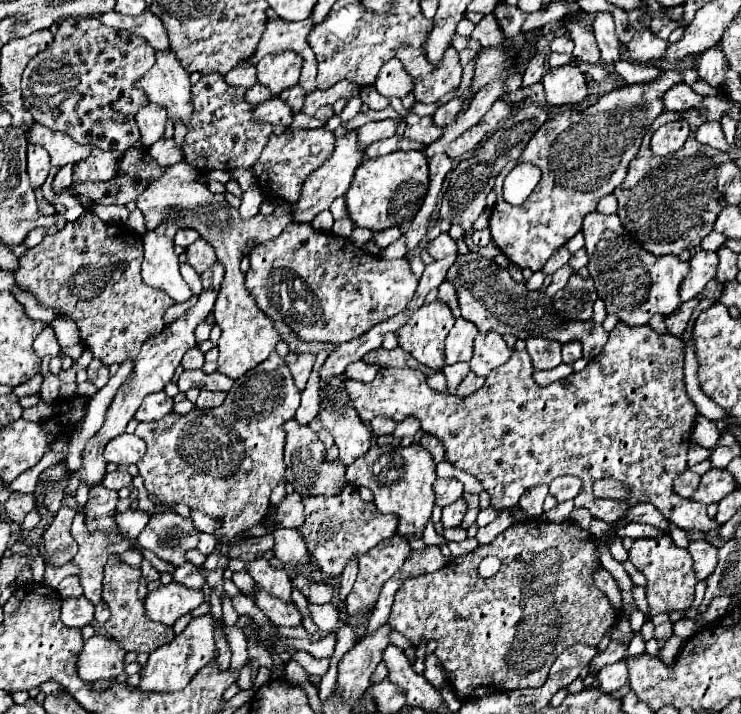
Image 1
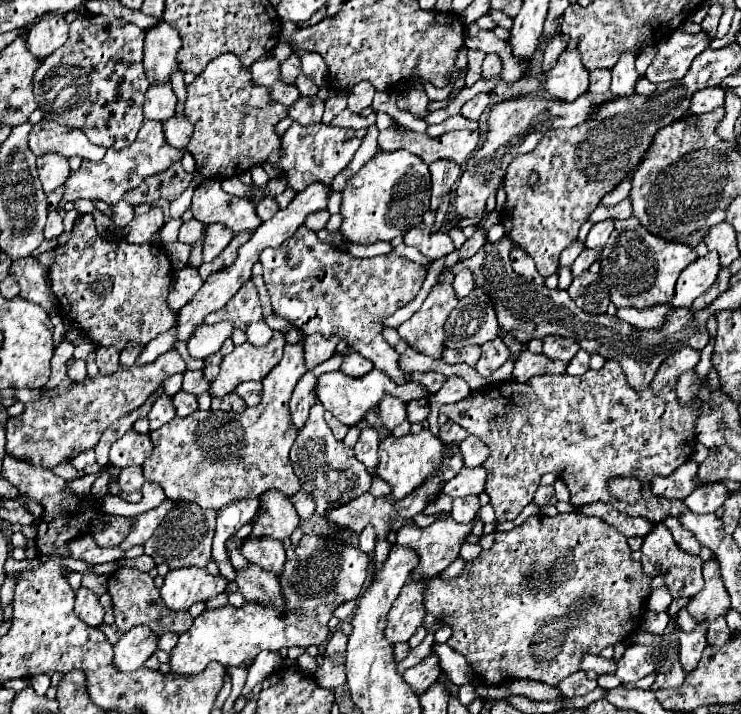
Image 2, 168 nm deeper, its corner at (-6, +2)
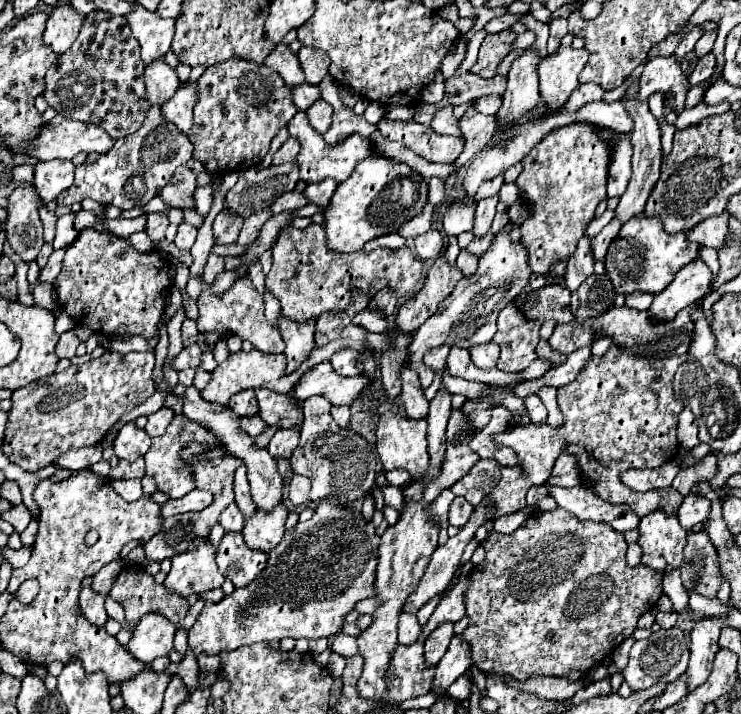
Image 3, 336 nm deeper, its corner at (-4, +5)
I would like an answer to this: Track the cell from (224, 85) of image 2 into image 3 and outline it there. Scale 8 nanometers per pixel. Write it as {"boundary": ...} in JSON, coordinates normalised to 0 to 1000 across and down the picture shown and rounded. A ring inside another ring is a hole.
{"boundary":[[[310,83],[281,94],[265,113],[267,144],[262,147],[262,175],[254,195],[262,203],[262,223],[275,228],[286,245],[308,245],[351,231],[364,211],[364,197],[402,155],[391,139],[391,122],[359,91],[332,83]]]}

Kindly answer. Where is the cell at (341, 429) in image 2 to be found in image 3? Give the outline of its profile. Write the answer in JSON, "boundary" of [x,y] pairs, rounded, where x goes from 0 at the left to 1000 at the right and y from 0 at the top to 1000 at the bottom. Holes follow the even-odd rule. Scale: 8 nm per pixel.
{"boundary":[[[448,570],[448,587],[453,590],[456,598],[467,598],[470,587],[472,587],[472,573],[470,570]]]}

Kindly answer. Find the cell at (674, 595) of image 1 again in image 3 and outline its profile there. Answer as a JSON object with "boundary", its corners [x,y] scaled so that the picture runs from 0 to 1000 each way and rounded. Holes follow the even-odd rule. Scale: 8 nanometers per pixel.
{"boundary":[[[883,716],[864,727],[861,735],[866,766],[866,791],[883,800],[915,800],[920,789],[920,769],[926,763],[926,741],[915,732],[912,721]]]}

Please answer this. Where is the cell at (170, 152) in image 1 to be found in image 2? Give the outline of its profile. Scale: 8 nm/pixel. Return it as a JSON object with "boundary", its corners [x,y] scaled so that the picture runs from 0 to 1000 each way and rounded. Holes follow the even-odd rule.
{"boundary":[[[243,157],[243,160],[235,160],[232,165],[221,168],[221,185],[224,185],[227,202],[232,202],[240,210],[248,210],[256,199],[256,190],[259,190],[259,174]]]}

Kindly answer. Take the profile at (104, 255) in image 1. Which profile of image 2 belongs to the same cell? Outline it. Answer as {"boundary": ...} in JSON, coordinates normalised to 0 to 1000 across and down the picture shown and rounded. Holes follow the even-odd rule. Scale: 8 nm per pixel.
{"boundary":[[[113,300],[103,311],[94,336],[76,345],[76,367],[67,375],[67,401],[84,437],[108,454],[116,473],[132,485],[157,485],[159,490],[167,490],[175,479],[202,479],[235,457],[238,440],[224,429],[229,392],[232,370],[221,350],[208,342],[175,342],[167,333],[146,339],[130,328],[124,300]]]}

